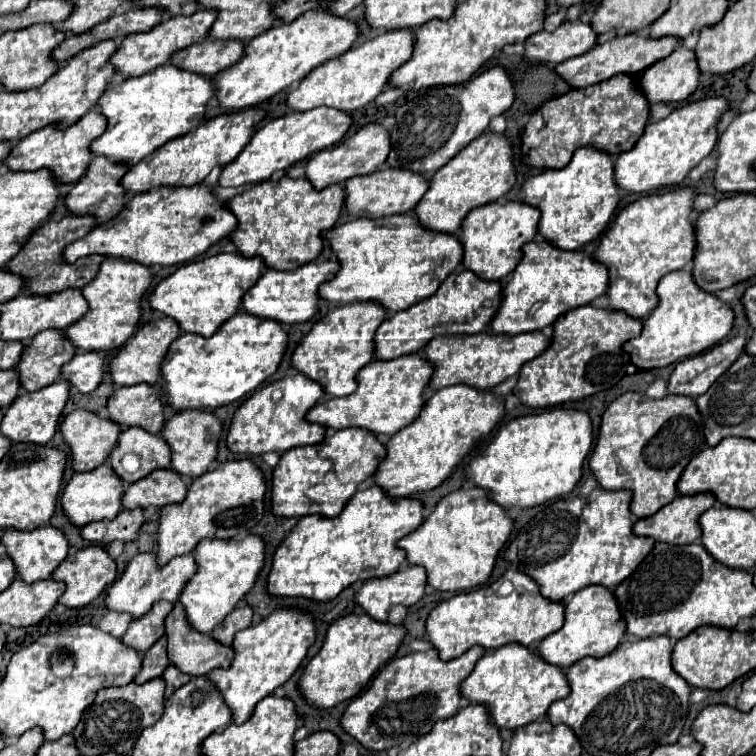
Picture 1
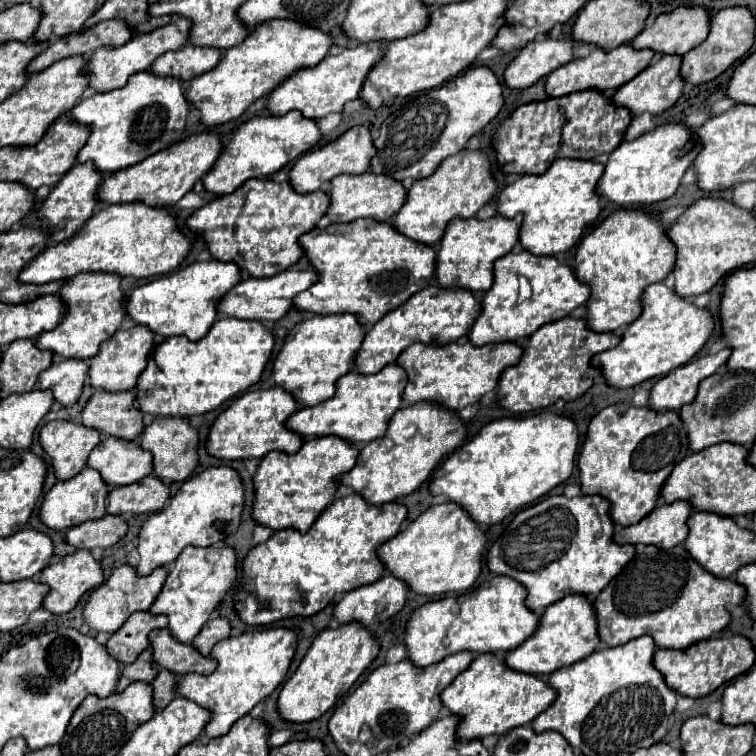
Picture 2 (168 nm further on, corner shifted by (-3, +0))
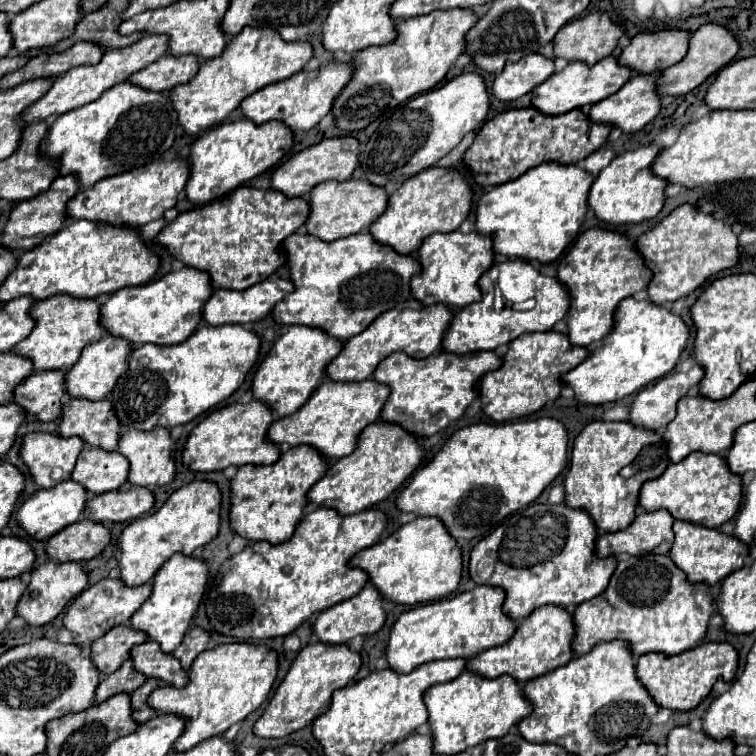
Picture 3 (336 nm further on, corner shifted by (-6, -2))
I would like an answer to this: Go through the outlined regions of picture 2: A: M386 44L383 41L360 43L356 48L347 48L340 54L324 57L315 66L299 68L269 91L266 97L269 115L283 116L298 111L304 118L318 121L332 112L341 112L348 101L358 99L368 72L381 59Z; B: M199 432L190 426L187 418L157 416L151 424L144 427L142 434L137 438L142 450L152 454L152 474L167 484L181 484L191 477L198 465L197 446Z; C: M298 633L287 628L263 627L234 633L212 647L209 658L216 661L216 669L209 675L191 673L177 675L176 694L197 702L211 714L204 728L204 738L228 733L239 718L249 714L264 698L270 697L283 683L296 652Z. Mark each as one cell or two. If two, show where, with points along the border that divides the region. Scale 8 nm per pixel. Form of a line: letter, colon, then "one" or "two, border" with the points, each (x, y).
A: one
B: one
C: one

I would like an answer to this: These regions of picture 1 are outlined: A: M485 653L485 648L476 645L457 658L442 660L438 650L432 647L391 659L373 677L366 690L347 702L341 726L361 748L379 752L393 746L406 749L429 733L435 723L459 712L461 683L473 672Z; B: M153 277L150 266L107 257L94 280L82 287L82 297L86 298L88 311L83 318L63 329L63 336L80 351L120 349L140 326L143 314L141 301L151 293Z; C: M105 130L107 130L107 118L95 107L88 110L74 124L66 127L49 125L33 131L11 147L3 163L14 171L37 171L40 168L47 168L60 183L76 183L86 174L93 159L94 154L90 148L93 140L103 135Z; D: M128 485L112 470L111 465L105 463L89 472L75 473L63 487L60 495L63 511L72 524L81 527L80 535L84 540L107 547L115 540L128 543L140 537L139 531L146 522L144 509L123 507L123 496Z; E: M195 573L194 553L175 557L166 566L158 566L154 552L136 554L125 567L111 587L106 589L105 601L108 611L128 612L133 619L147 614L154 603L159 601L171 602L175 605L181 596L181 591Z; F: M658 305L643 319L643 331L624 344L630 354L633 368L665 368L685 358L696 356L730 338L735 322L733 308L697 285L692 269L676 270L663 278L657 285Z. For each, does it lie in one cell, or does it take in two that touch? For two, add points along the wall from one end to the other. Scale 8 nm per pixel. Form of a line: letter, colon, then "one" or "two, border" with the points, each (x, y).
A: one
B: one
C: one
D: two, border (124, 508), (111, 519), (90, 521), (81, 527)
E: one
F: one

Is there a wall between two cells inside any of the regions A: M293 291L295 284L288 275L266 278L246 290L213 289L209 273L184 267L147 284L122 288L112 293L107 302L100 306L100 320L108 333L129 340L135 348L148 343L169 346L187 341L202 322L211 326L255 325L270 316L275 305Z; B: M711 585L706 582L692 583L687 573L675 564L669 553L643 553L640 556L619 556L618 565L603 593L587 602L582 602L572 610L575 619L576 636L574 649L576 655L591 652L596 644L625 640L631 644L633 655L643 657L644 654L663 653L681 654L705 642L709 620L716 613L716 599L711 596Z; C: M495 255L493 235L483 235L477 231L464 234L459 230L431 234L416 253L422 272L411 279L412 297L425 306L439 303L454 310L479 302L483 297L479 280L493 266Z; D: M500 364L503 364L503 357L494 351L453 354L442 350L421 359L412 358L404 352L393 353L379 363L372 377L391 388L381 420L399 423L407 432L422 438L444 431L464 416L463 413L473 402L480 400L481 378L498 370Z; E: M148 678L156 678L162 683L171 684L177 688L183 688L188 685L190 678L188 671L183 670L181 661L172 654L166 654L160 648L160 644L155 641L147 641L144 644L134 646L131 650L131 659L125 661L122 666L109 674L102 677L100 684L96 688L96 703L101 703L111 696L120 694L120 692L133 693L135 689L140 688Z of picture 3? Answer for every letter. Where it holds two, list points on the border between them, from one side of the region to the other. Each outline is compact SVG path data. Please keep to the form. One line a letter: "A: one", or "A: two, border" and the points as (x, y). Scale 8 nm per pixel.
A: two, border (214, 289), (203, 307), (204, 321)
B: one
C: one
D: one
E: two, border (131, 658), (133, 666), (148, 677)

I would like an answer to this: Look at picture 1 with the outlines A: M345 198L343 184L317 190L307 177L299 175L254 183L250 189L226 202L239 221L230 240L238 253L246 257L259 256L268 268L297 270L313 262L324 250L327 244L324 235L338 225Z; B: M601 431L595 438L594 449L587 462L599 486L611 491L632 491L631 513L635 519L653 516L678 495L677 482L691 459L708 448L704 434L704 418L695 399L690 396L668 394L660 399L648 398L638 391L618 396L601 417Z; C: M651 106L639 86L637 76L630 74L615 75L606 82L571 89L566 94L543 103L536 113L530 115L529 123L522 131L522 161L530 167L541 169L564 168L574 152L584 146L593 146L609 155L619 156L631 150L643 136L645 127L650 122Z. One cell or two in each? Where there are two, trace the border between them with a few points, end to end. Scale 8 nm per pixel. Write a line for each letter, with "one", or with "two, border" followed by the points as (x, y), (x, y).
A: one
B: one
C: one

